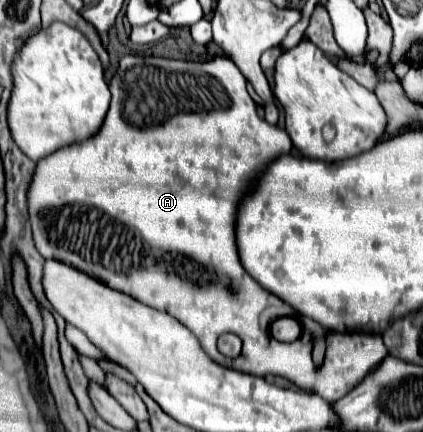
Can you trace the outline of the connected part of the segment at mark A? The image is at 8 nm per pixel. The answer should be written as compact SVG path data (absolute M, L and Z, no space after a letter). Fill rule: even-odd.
M128 54L128 56L124 56L120 60L120 66L118 66L118 70L116 70L116 74L114 74L114 78L110 82L110 92L112 92L112 104L110 104L110 110L106 114L106 120L104 120L100 132L96 136L80 142L80 144L72 144L68 148L62 148L62 150L54 152L52 156L40 160L38 166L36 166L36 172L34 172L30 190L28 190L28 214L30 214L30 224L32 224L34 242L36 242L38 252L44 258L52 258L52 260L58 260L58 262L62 262L66 266L78 268L80 272L86 272L88 276L96 278L98 282L104 282L106 286L112 286L112 288L122 290L128 296L134 296L136 300L140 300L142 304L148 304L152 308L158 308L162 312L172 314L184 326L188 326L192 330L192 334L200 340L202 348L218 364L238 366L244 372L252 372L252 374L258 374L258 376L264 376L264 374L284 376L290 382L294 382L296 386L314 390L318 396L322 396L330 404L336 402L338 398L342 398L350 388L354 388L368 374L370 368L374 368L376 364L382 362L382 356L386 356L388 350L386 350L386 346L384 346L384 342L382 342L382 338L378 334L360 334L360 332L338 334L338 332L334 332L334 344L332 344L332 348L330 346L326 348L326 358L324 358L322 368L315 368L311 353L313 342L316 338L325 339L328 332L322 324L318 324L318 322L313 320L313 328L310 329L309 327L310 339L308 341L310 343L298 343L301 341L301 337L294 343L278 342L278 340L274 340L270 336L270 332L268 332L266 326L262 328L260 316L270 306L276 308L276 318L280 318L280 316L296 316L296 312L284 300L280 300L276 294L272 294L266 288L262 288L244 270L244 266L240 262L240 256L238 256L238 246L236 246L236 214L238 214L240 202L244 200L244 196L248 196L252 192L256 180L270 166L270 162L274 162L282 154L290 154L292 140L286 134L286 130L280 130L278 126L270 126L266 120L262 120L256 114L256 104L250 98L250 94L246 90L246 80L238 72L236 64L230 58L226 58L226 56L216 56L216 58L208 60L208 62L186 62L186 60L168 60L168 58L156 58L156 56L132 56L132 54ZM164 252L170 254L170 260L180 260L182 266L188 266L188 264L204 264L204 272L200 272L200 282L196 282L198 278L194 276L194 272L186 272L186 274L176 276L174 270L170 270L168 266L162 266L158 262L158 258L164 258ZM148 254L154 254L154 262L148 262ZM226 332L232 332L232 334L236 334L242 340L242 344L244 344L244 358L234 358L232 360L232 358L226 358L226 356L222 356L218 352L216 340L220 338L220 334L226 334Z

